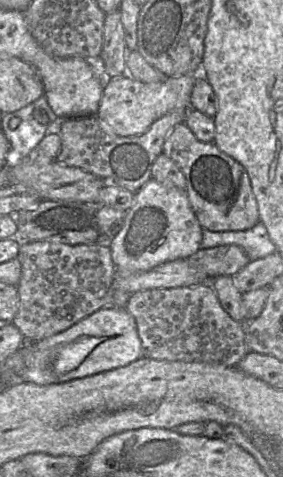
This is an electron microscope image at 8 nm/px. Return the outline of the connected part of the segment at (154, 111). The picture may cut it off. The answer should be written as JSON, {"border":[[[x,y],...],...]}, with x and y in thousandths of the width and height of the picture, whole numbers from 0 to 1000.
{"border":[[[452,155],[385,164],[339,239],[378,258],[420,285],[488,285],[583,239],[671,226],[675,193],[696,157],[597,161],[569,174],[505,174],[463,164]]]}

